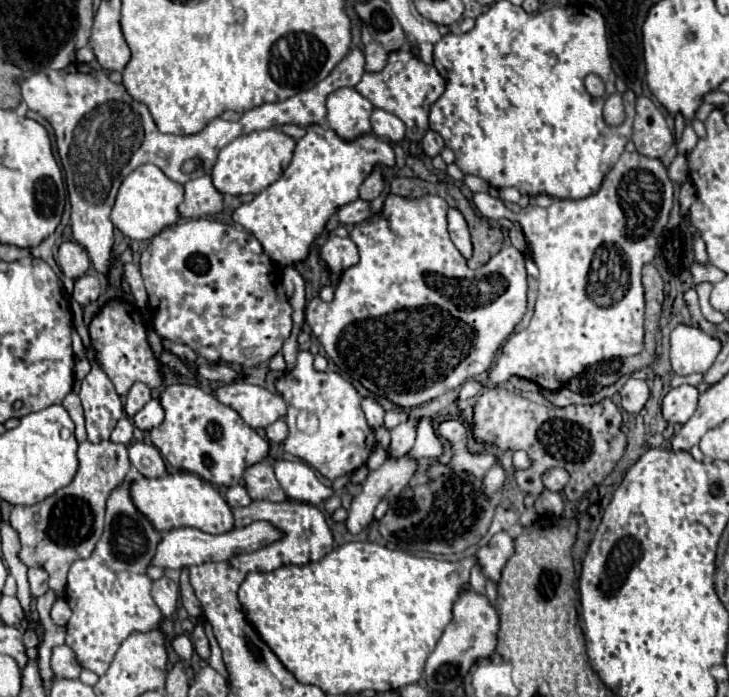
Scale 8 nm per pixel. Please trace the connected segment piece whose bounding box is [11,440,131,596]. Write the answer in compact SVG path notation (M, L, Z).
M109 440L99 444L79 444L77 458L79 470L67 488L57 490L53 496L35 506L15 506L11 512L11 526L19 534L21 542L21 562L27 566L45 568L49 574L49 588L55 590L59 596L63 596L67 570L73 560L91 556L103 532L105 500L109 498L109 492L125 480L125 474L131 466L127 460L127 446L113 444Z

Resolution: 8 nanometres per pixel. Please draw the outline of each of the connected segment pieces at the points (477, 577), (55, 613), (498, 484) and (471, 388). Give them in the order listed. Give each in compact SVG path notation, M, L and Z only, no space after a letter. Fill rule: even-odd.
M475 566L475 568L471 570L471 578L469 578L469 584L471 584L471 588L473 588L475 592L481 592L481 594L485 594L485 582L487 582L487 578L483 576L483 570L481 570L481 566Z
M59 598L59 600L53 604L53 608L51 608L51 618L53 618L53 622L59 624L59 626L65 626L67 620L69 620L69 616L71 616L71 608L67 606L65 598Z
M495 464L495 466L487 472L487 476L483 478L485 494L491 498L493 492L499 492L499 490L503 488L503 480L505 480L505 472L503 472L503 468L501 468L499 464Z
M469 380L469 382L465 382L465 384L461 386L461 390L459 390L459 400L473 398L473 396L477 396L479 392L481 392L481 384L479 384L479 382Z

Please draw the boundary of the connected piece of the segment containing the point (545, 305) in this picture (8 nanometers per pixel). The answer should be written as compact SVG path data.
M623 152L611 170L605 176L601 188L587 198L555 198L547 208L527 206L519 214L507 210L499 198L489 194L475 194L473 204L485 218L509 218L521 226L533 262L539 268L539 294L535 302L535 314L527 330L511 334L503 344L497 364L489 370L489 382L493 386L507 382L511 376L521 376L549 392L557 392L565 386L567 380L581 374L595 362L635 356L643 350L645 300L641 268L655 258L659 236L673 206L673 184L661 160L649 160L639 152Z

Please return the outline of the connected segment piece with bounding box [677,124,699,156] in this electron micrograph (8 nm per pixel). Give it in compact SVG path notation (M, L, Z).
M687 124L685 126L685 130L683 130L683 136L681 136L681 140L679 140L679 144L677 144L677 152L679 154L683 154L683 156L687 156L693 148L695 148L695 144L697 144L697 134L693 132L693 128Z

